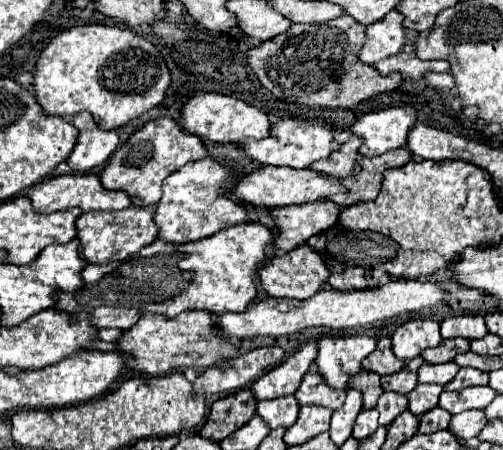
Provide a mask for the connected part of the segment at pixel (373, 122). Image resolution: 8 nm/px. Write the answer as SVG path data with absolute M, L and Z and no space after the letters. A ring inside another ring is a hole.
M411 105L371 111L351 125L351 131L363 137L361 155L373 157L407 145L409 131L417 123L417 109Z

